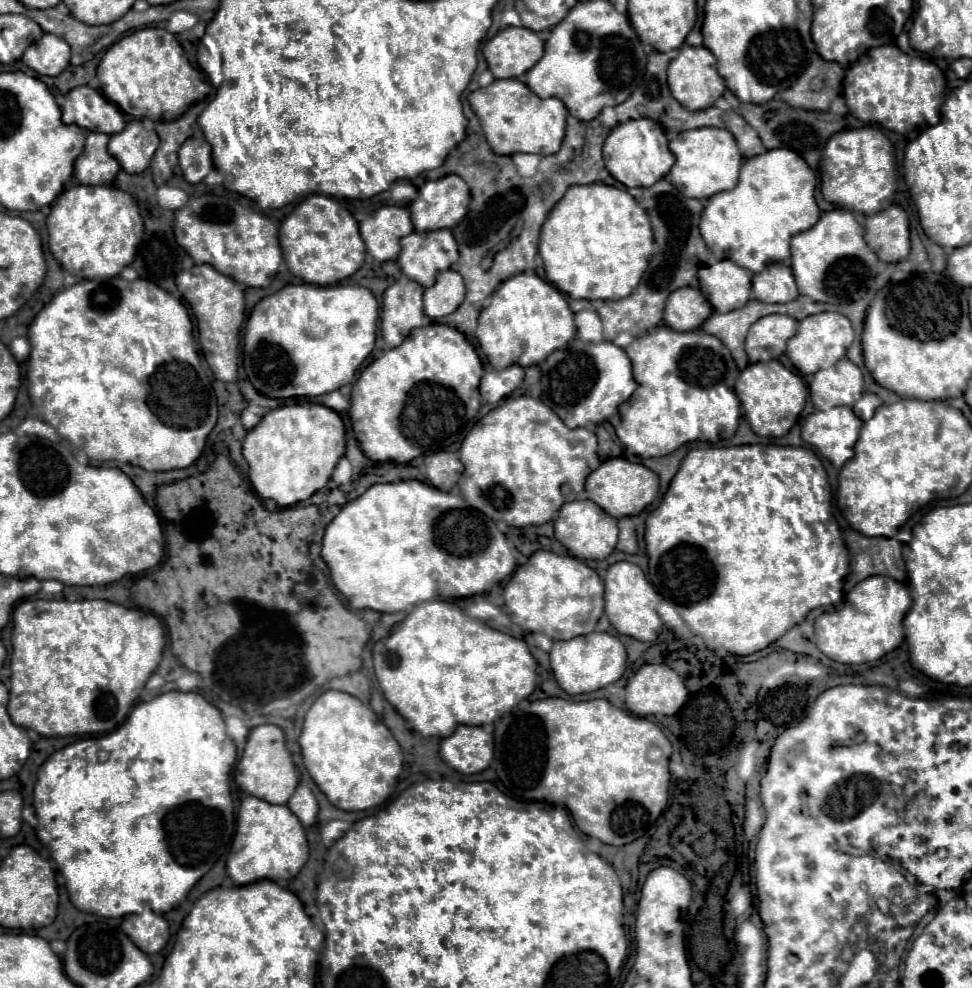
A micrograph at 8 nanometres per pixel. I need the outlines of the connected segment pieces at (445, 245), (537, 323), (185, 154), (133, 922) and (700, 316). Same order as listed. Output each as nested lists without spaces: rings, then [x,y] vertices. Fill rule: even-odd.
[[[449,229],[429,233],[413,231],[401,239],[401,255],[397,265],[409,279],[423,287],[431,287],[435,283],[435,275],[451,269],[457,259],[457,243]]]
[[[519,273],[503,281],[491,295],[489,307],[481,311],[477,325],[479,345],[495,369],[509,367],[513,363],[521,367],[539,365],[553,351],[567,347],[573,337],[573,311],[569,309],[565,295],[535,273]]]
[[[201,135],[189,137],[179,149],[179,167],[183,171],[185,181],[189,183],[203,181],[207,173],[213,169],[211,145]]]
[[[145,907],[145,911],[141,915],[123,917],[121,929],[147,955],[159,953],[169,941],[169,925],[167,925],[167,921],[161,915],[149,911],[149,907]]]
[[[681,287],[669,295],[663,321],[675,331],[693,331],[713,313],[709,301],[699,289]]]

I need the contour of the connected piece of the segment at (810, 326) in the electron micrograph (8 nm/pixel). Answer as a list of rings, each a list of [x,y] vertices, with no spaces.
[[[817,313],[817,315],[809,315],[803,321],[799,321],[797,333],[787,343],[787,357],[797,371],[801,371],[803,375],[811,375],[811,373],[817,373],[819,369],[825,369],[837,363],[845,355],[851,343],[853,343],[853,327],[845,315]]]

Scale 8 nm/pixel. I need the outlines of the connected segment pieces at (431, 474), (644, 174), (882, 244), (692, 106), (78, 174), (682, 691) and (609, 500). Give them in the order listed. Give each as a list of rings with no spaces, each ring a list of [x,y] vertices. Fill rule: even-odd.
[[[439,451],[425,457],[425,475],[429,485],[439,491],[451,491],[463,473],[463,463],[455,453]]]
[[[631,119],[625,123],[619,123],[603,145],[603,157],[607,171],[621,181],[625,187],[651,187],[659,179],[663,179],[669,169],[675,163],[673,153],[667,147],[667,137],[663,127],[653,119]]]
[[[891,205],[881,213],[867,217],[865,241],[885,263],[897,263],[909,255],[909,223],[907,213],[899,205]]]
[[[681,45],[679,55],[669,63],[667,69],[669,77],[669,89],[671,95],[689,111],[699,111],[699,109],[709,109],[715,105],[715,101],[723,95],[725,91],[725,81],[717,73],[717,59],[715,55],[705,49],[705,47],[691,47],[691,45]]]
[[[97,131],[87,135],[85,151],[75,159],[73,177],[81,185],[109,185],[119,173],[119,163],[107,151],[109,135]]]
[[[643,665],[633,679],[625,685],[625,705],[639,717],[647,715],[675,715],[687,701],[687,689],[683,679],[667,665]]]
[[[623,457],[605,459],[599,469],[595,469],[585,483],[585,495],[595,501],[605,513],[621,519],[629,515],[639,515],[659,493],[659,477],[641,463],[631,463]]]

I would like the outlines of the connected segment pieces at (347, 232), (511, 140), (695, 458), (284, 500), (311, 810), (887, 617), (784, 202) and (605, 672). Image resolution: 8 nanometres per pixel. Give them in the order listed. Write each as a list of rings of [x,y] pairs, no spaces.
[[[309,195],[281,223],[279,241],[291,273],[307,283],[335,285],[351,277],[365,259],[365,243],[353,215],[333,197]]]
[[[495,79],[491,85],[471,91],[467,101],[481,121],[487,143],[497,155],[513,155],[513,153],[553,155],[559,151],[567,119],[567,109],[559,99],[537,97],[519,79]]]
[[[737,445],[737,447],[701,447],[691,449],[677,475],[673,477],[661,505],[647,517],[645,549],[649,555],[649,579],[655,589],[675,605],[691,633],[701,637],[709,649],[725,649],[733,655],[751,655],[773,641],[785,631],[805,619],[815,607],[836,606],[843,601],[843,586],[849,573],[849,553],[831,514],[832,494],[827,473],[817,455],[807,447],[783,447],[783,445]]]
[[[315,402],[294,403],[269,411],[247,433],[247,437],[243,441],[243,457],[249,463],[249,479],[255,487],[255,491],[263,499],[277,501],[279,507],[289,507],[289,505],[295,505],[299,501],[305,501],[315,491],[325,487],[337,461],[343,455],[345,455],[345,427],[343,427],[341,417],[333,409]]]
[[[299,785],[293,793],[293,797],[289,799],[287,807],[293,811],[293,815],[297,815],[297,819],[301,821],[303,827],[311,827],[315,821],[317,821],[317,811],[319,811],[319,805],[317,805],[317,799],[315,795],[311,793],[309,787],[305,785]]]
[[[873,575],[845,595],[843,609],[823,613],[815,621],[815,643],[821,653],[839,663],[867,663],[897,649],[903,641],[903,619],[911,607],[909,587],[895,579]]]
[[[769,149],[763,155],[751,157],[741,167],[741,177],[735,189],[709,197],[701,213],[701,237],[717,259],[729,259],[739,267],[753,273],[763,271],[767,263],[781,263],[789,259],[789,241],[793,235],[807,231],[819,219],[819,207],[815,203],[815,173],[801,155],[791,149]]]
[[[593,631],[589,635],[579,635],[567,641],[553,641],[553,647],[549,651],[549,661],[559,687],[569,695],[579,695],[579,693],[597,691],[617,681],[625,671],[627,653],[617,637],[609,633]]]

